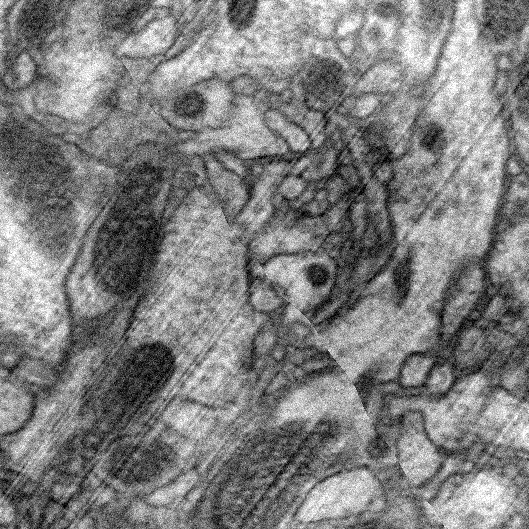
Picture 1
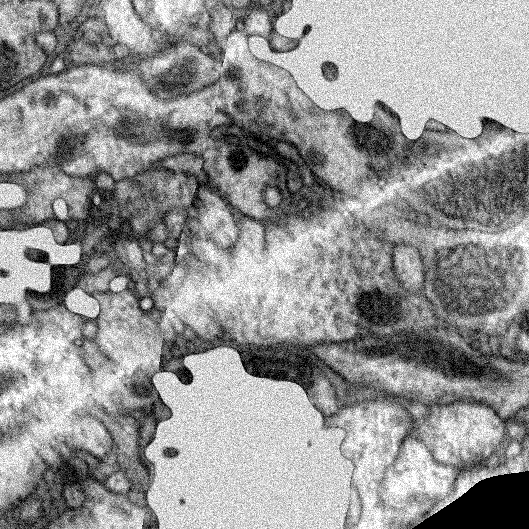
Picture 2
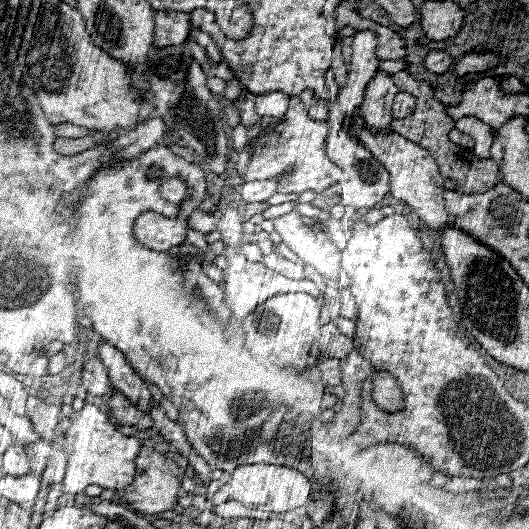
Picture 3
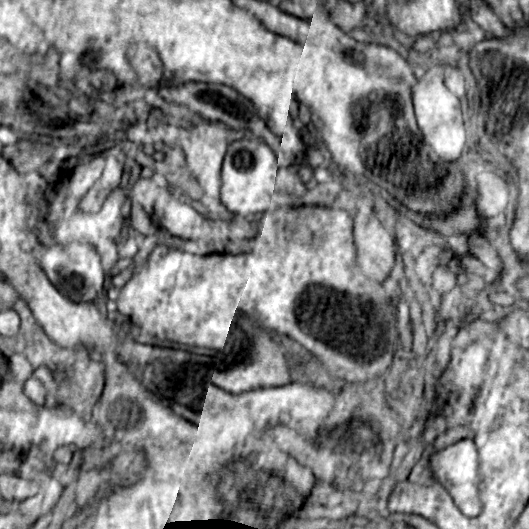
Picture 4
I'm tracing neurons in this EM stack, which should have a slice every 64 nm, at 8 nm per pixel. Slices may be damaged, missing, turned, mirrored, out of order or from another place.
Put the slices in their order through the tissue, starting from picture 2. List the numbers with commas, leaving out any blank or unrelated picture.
2, 1, 4, 3

